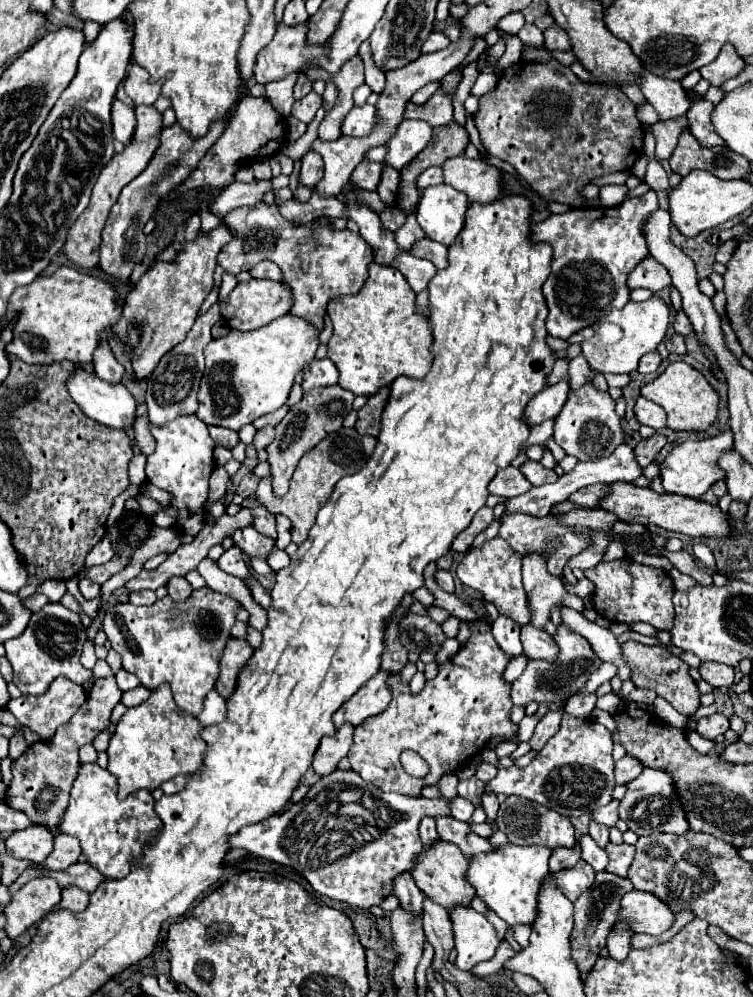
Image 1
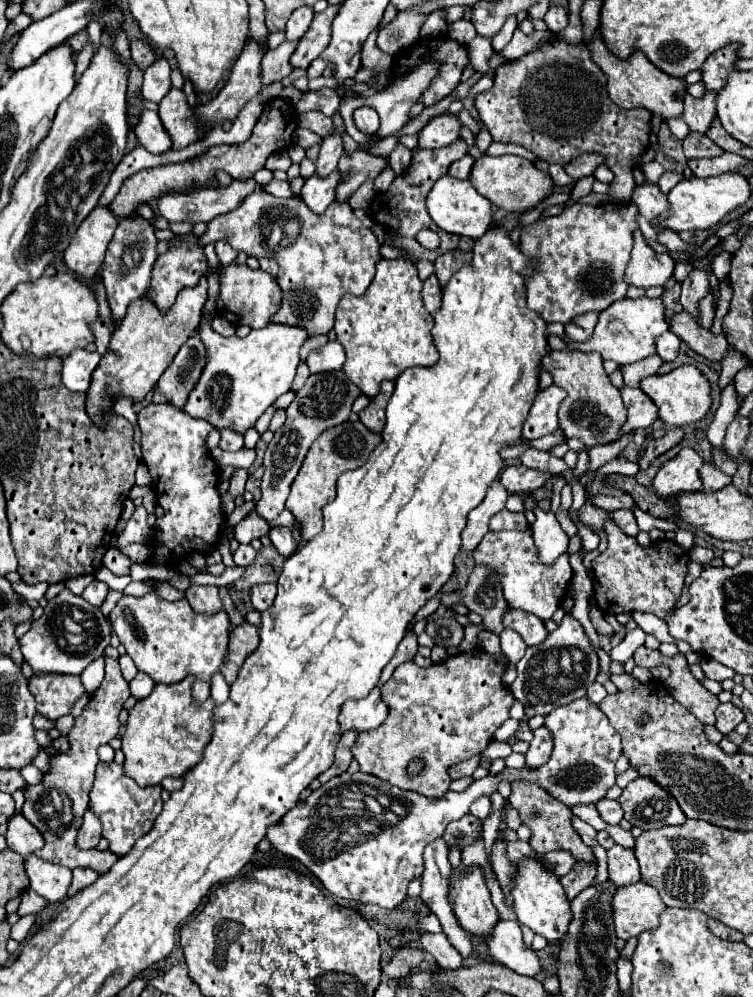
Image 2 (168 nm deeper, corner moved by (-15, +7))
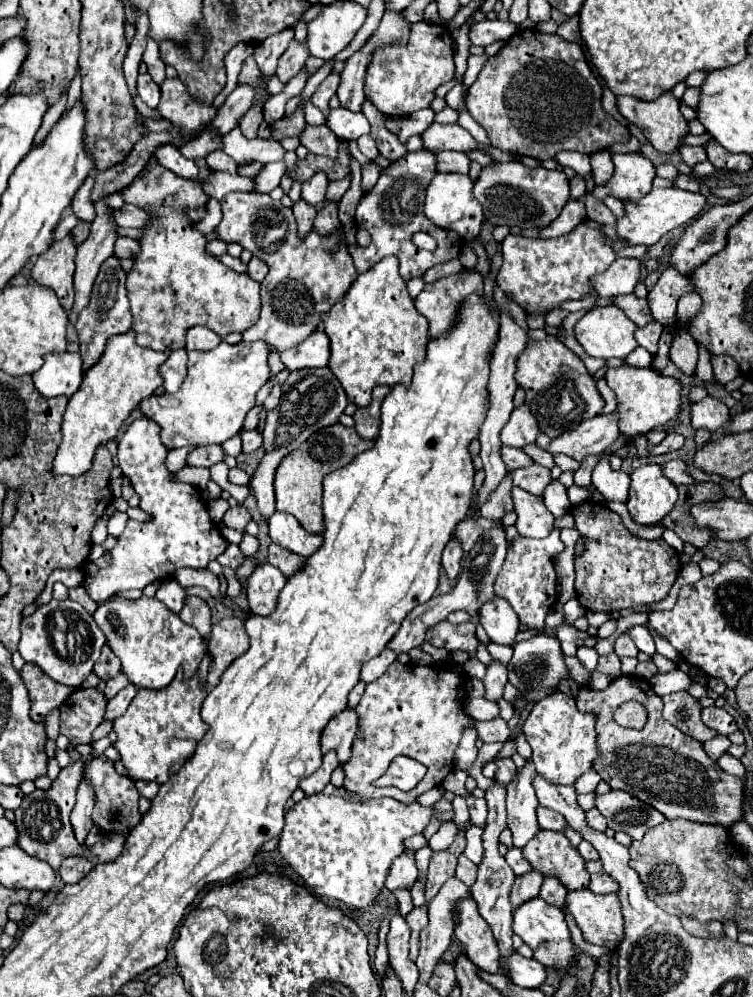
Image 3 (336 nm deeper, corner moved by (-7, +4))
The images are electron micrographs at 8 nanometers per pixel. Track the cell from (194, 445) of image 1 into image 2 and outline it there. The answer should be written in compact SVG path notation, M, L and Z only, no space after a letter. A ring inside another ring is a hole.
M151 403L143 407L139 411L139 427L143 431L143 461L153 477L157 503L165 509L165 515L157 519L155 525L155 563L173 563L193 551L193 537L209 543L219 541L219 527L223 527L223 511L217 491L221 469L209 457L207 449L207 437L215 427L205 419L191 417L167 403Z

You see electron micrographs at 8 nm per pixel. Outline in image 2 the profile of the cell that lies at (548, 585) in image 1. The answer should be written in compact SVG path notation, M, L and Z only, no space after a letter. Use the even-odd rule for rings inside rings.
M529 493L525 495L525 507L533 509L535 515L537 515L531 529L533 529L533 541L535 541L535 547L537 547L539 561L543 565L553 565L559 559L559 555L563 555L567 551L569 537L561 529L559 521L555 519L555 513L539 509Z

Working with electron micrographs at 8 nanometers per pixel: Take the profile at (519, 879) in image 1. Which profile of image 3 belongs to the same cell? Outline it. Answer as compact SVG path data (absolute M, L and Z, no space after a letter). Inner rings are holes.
M533 898L531 902L525 902L513 912L513 932L533 950L533 958L543 966L555 970L567 970L577 964L577 950L571 940L565 914L561 908L551 906L541 898Z

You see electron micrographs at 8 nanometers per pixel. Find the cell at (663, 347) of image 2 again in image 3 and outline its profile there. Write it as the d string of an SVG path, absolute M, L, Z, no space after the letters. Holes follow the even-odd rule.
M649 322L647 326L635 330L635 340L637 340L643 348L647 348L651 354L657 354L657 340L659 340L661 332L663 332L663 324L659 324L659 322Z

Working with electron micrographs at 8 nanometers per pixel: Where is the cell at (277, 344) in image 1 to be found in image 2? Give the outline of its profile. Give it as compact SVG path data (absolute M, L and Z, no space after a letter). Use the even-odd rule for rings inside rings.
M205 245L205 257L210 266L208 279L208 300L203 309L199 335L207 343L207 367L203 369L203 375L199 383L195 385L195 391L191 391L191 399L187 401L187 411L193 417L207 419L215 429L231 427L233 431L245 433L249 427L255 425L255 421L265 413L269 405L273 405L283 393L287 393L293 385L297 365L299 365L299 349L309 339L309 333L305 327L299 325L283 325L283 323L269 323L263 329L253 329L247 337L223 337L213 331L213 311L219 299L219 259L215 251L215 245Z

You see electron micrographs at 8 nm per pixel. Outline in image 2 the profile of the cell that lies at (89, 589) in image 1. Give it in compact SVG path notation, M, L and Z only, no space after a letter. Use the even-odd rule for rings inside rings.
M93 581L85 591L83 591L83 599L87 599L91 605L95 605L95 607L101 607L101 603L105 601L105 597L107 597L107 593L109 593L109 585L107 583L103 583L103 581Z

